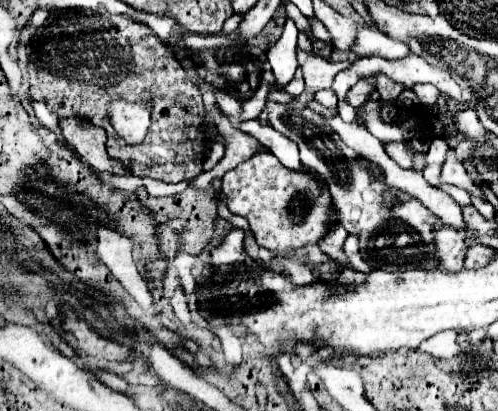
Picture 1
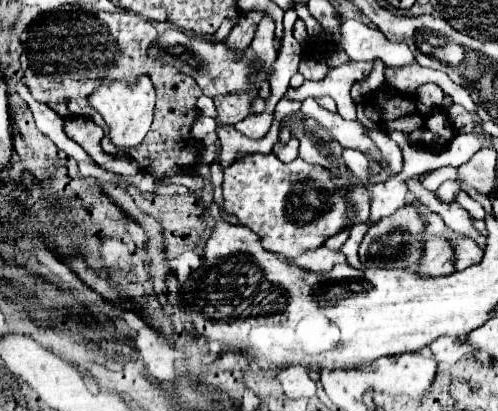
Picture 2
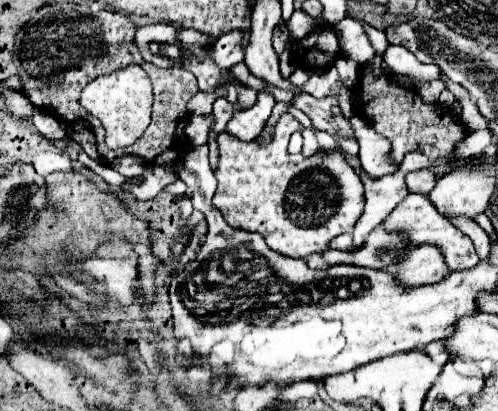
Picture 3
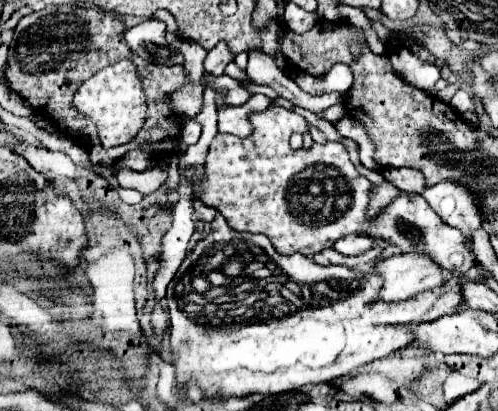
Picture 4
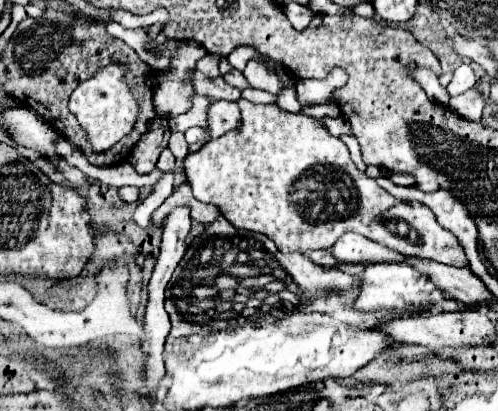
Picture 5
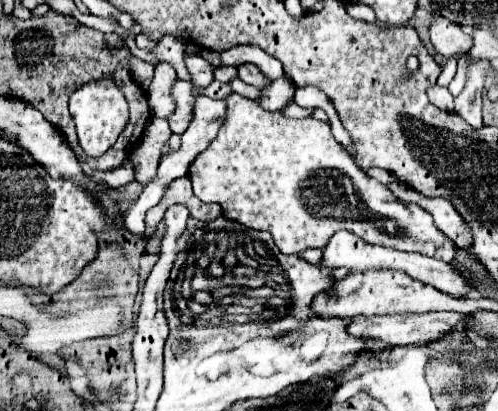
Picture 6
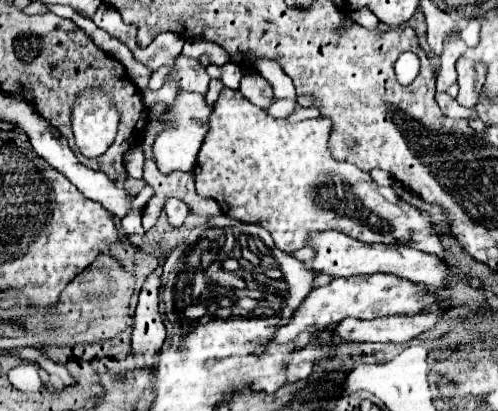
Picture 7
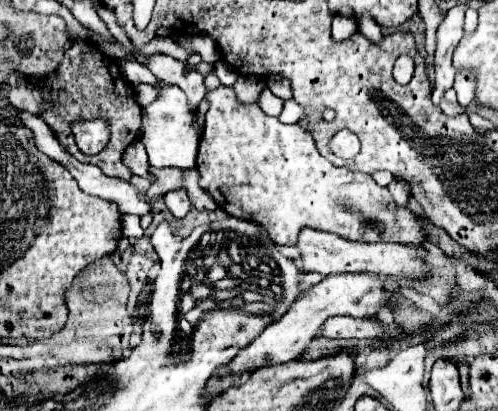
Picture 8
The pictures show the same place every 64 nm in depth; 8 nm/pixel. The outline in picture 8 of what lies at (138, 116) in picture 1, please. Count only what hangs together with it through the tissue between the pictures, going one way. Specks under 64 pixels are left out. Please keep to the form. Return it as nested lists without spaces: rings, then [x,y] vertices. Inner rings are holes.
[[[106,118],[75,121],[72,131],[77,146],[85,154],[98,154],[110,140],[110,124]]]

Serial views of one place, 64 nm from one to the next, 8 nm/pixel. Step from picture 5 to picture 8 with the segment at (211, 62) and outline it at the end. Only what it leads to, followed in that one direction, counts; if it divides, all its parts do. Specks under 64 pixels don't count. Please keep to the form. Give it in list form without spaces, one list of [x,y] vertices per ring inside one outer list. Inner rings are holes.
[[[156,54],[148,58],[148,68],[162,80],[164,84],[174,84],[188,94],[192,106],[198,106],[200,100],[206,96],[204,76],[198,74],[188,62],[180,62],[166,54]]]

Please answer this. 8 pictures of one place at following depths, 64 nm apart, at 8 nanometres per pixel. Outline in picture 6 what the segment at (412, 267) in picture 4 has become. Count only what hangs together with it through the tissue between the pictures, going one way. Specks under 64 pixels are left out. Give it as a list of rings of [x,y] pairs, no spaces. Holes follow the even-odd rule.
[[[364,270],[340,280],[332,294],[318,296],[312,306],[320,316],[354,318],[354,316],[384,316],[384,314],[408,314],[428,310],[450,310],[450,312],[476,312],[476,306],[464,306],[464,300],[454,300],[440,290],[410,278],[404,270]]]

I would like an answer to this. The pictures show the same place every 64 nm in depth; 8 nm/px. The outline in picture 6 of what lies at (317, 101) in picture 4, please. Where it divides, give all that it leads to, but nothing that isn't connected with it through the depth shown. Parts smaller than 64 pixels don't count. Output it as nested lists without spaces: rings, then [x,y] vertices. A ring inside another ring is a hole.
[[[248,64],[248,66],[240,66],[238,68],[238,74],[240,74],[240,80],[250,84],[250,86],[256,86],[256,88],[268,88],[272,84],[270,78],[266,78],[254,64]]]

